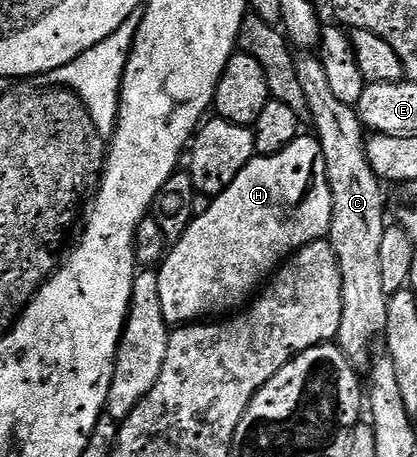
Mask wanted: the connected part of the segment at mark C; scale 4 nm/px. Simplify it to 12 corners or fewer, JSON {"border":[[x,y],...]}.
{"border":[[296,59],[341,266],[337,343],[356,370],[387,331],[383,188],[358,111]]}

